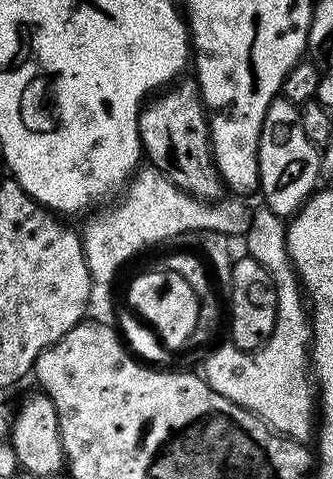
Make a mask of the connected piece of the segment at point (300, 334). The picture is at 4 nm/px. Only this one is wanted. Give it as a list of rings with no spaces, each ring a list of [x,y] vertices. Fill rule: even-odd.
[[[261,204],[253,210],[251,228],[243,235],[244,253],[263,264],[277,283],[277,319],[271,336],[255,350],[241,350],[232,344],[215,347],[205,358],[203,377],[219,396],[227,396],[236,406],[256,414],[270,430],[305,440],[315,430],[315,390],[307,373],[311,366],[311,318],[289,260],[286,229],[283,219]]]

